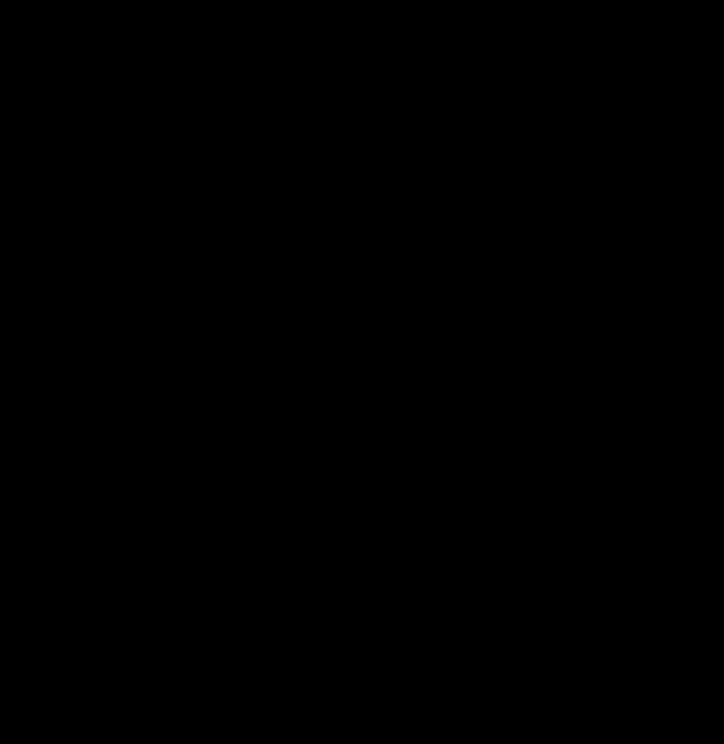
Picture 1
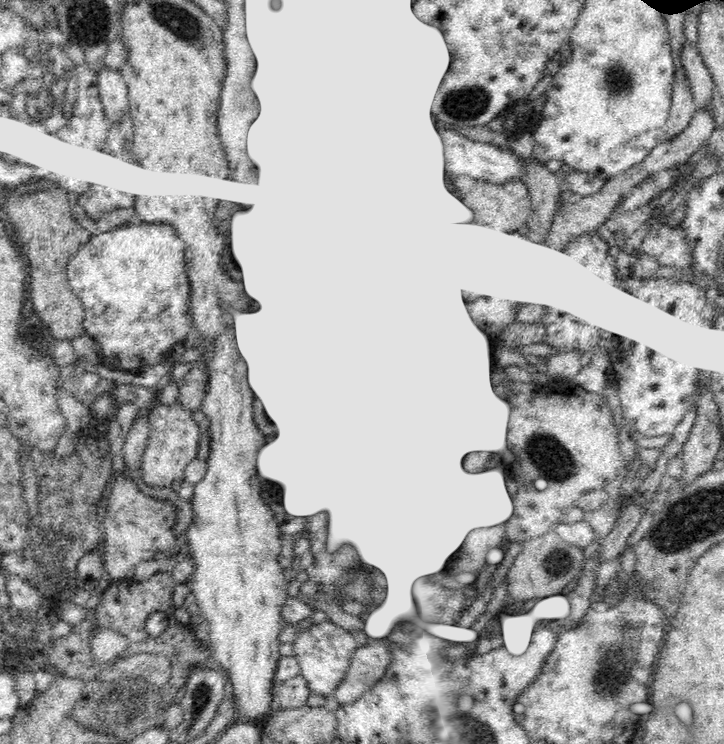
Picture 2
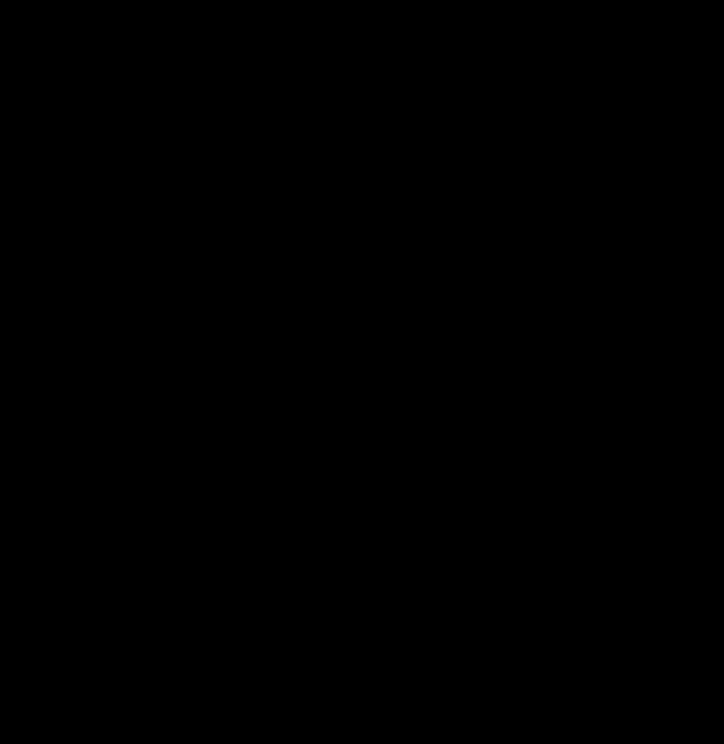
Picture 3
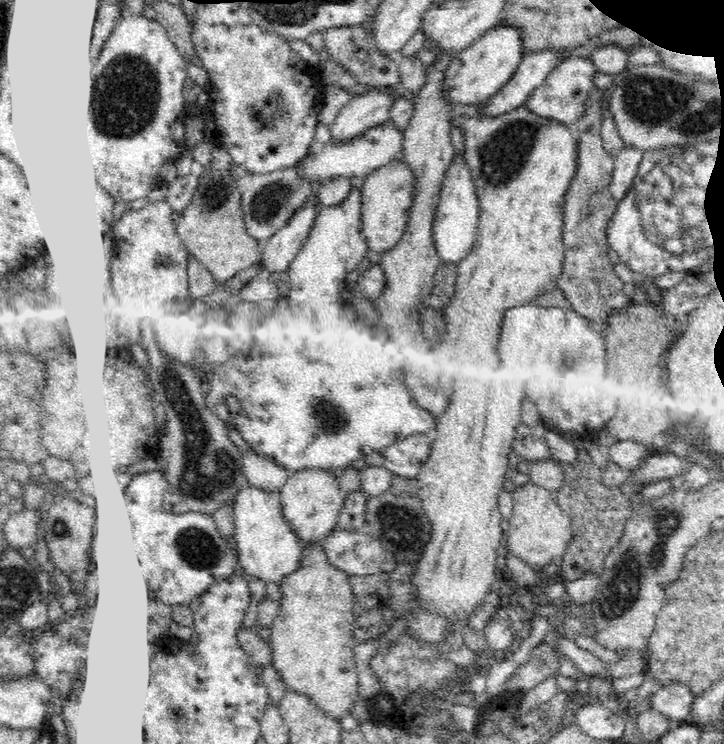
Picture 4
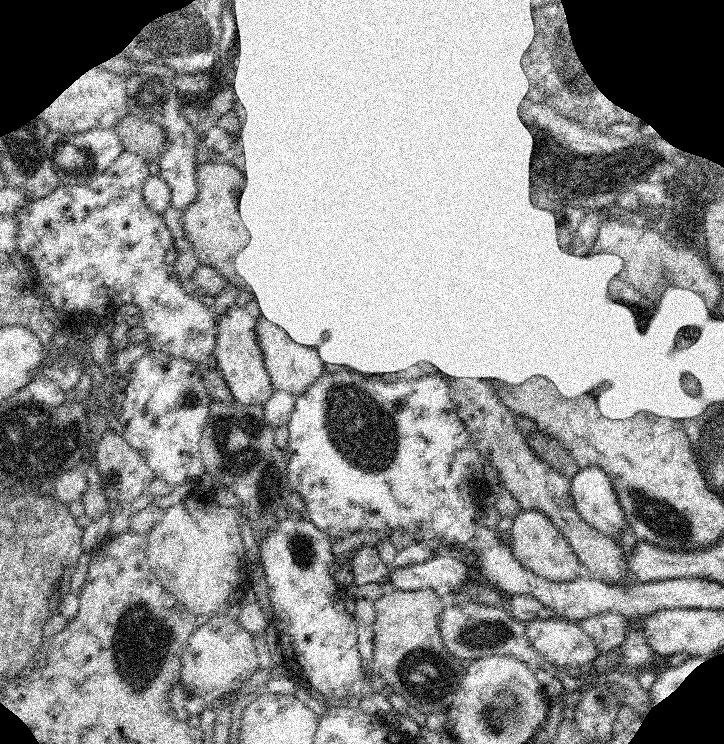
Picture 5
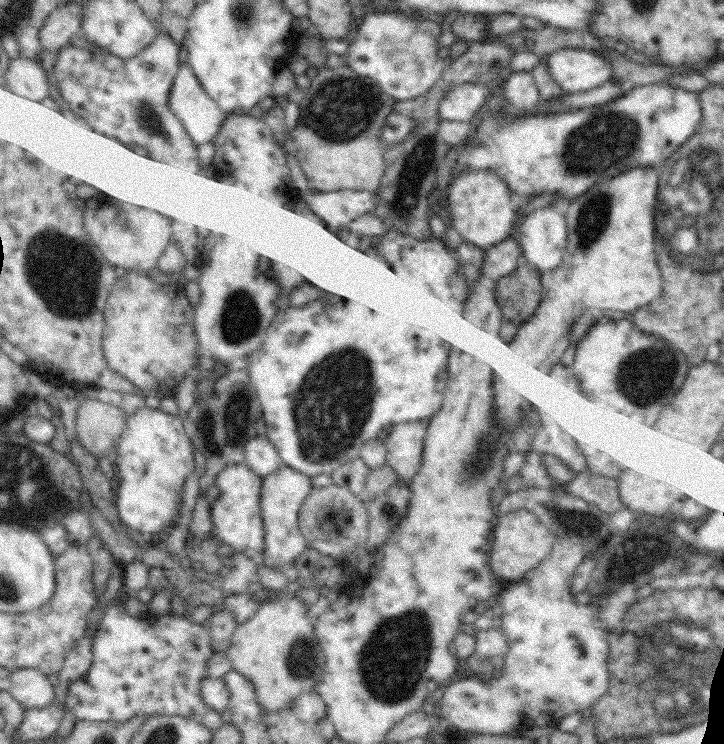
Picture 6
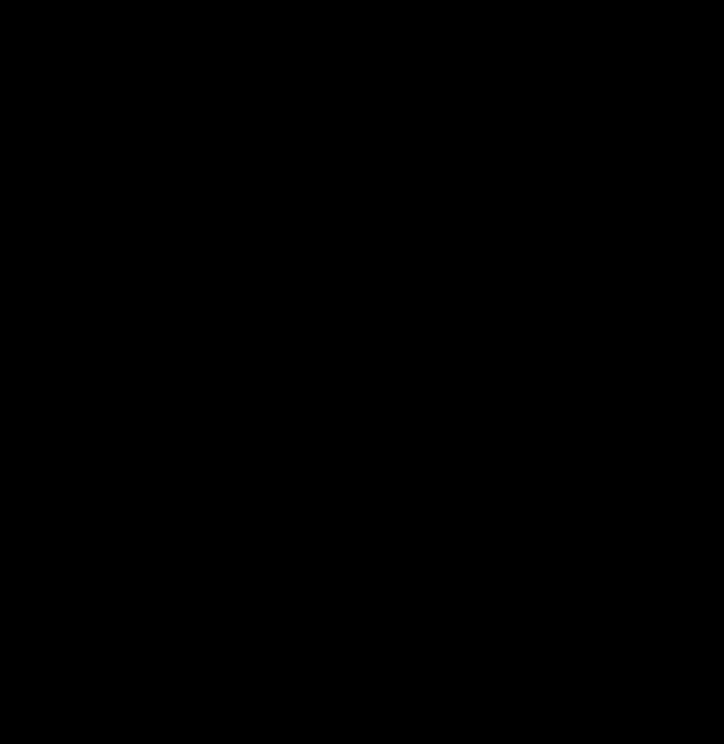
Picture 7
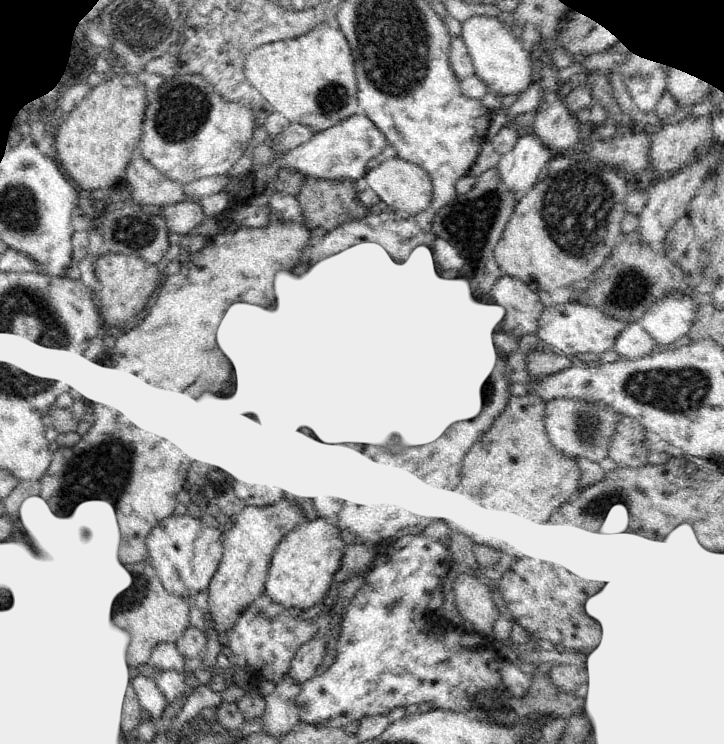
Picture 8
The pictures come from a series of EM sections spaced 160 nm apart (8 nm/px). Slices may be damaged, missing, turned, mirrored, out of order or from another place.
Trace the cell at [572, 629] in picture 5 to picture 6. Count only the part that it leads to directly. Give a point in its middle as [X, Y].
[462, 104]

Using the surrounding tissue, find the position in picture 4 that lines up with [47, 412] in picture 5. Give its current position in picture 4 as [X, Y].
[20, 617]

